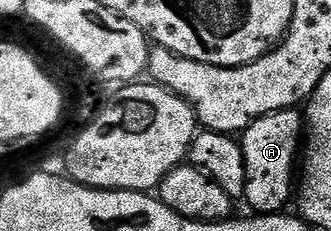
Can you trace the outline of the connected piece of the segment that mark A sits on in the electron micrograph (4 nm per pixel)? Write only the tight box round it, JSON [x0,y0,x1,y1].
[240,108,306,214]

